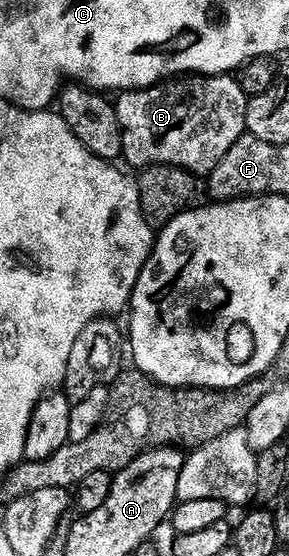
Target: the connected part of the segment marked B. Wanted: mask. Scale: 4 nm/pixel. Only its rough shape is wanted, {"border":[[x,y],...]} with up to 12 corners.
{"border":[[231,76],[120,93],[131,166],[206,176],[247,133]]}

